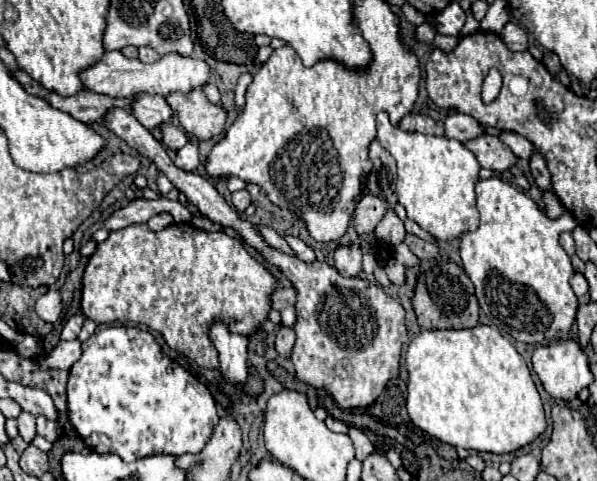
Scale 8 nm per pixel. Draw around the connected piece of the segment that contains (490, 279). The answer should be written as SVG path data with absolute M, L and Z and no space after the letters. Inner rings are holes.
M498 176L480 180L476 184L476 206L480 212L480 226L478 230L468 232L460 238L460 256L464 262L464 270L476 288L476 298L484 314L492 320L494 326L498 326L518 342L544 344L568 338L568 332L576 320L578 298L570 288L574 266L570 262L570 256L560 246L558 236L560 232L574 230L574 226L578 225L576 219L570 216L570 212L562 214L556 220L548 218L532 198L528 198L524 192L518 192Z

